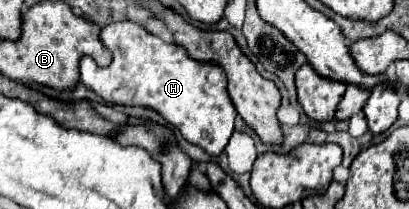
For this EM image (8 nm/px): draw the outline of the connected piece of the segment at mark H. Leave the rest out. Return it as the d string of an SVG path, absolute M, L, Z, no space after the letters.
M129 20L113 22L105 26L101 30L101 40L113 52L113 62L107 68L99 68L93 58L85 56L81 60L81 82L87 88L91 88L107 104L143 106L143 108L155 110L169 124L173 124L187 142L203 148L213 158L217 158L225 150L235 128L237 110L227 94L225 72L219 66L205 66L205 62L193 62L193 58L185 54L185 48L175 46L175 44L165 44L161 38L149 34L145 28Z

